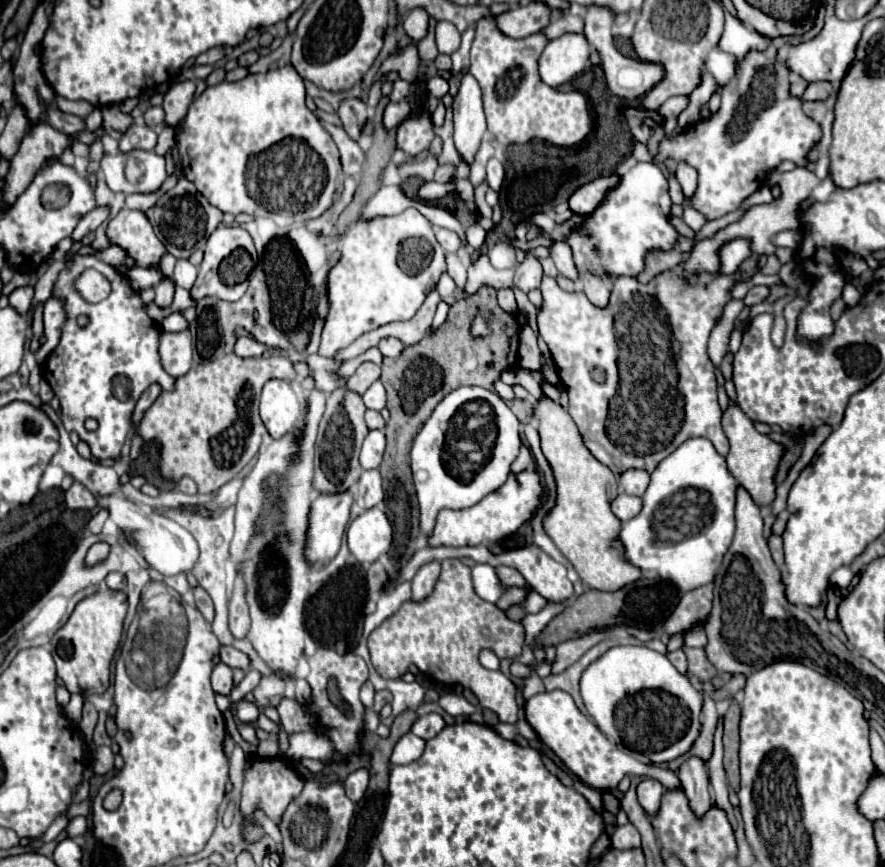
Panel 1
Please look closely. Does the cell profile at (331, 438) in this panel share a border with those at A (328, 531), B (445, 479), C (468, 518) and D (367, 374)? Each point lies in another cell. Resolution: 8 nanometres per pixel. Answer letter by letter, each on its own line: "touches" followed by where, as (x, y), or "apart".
A: touches (334, 492)
B: apart
C: apart
D: touches (352, 390)

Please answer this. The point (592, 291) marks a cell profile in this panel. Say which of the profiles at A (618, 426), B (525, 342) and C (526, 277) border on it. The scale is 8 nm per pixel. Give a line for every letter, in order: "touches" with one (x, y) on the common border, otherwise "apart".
A: touches (593, 303)
B: apart
C: apart

